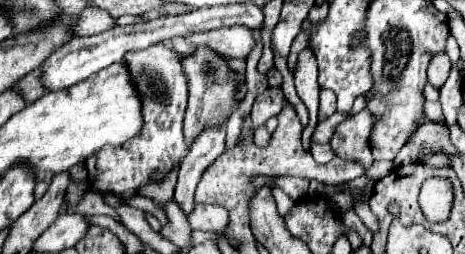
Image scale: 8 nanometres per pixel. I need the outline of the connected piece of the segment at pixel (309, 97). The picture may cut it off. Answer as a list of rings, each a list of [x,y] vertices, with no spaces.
[[[303,50],[297,56],[297,66],[295,66],[295,86],[299,98],[305,102],[309,110],[311,124],[303,129],[302,145],[305,151],[311,147],[311,137],[317,126],[317,110],[319,110],[319,86],[317,86],[317,62],[311,50]]]

